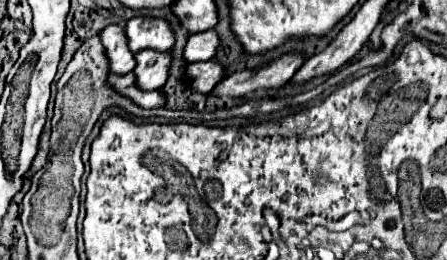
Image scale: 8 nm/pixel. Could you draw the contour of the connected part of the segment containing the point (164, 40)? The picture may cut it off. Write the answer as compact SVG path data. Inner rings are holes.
M135 17L125 23L125 37L127 47L133 53L139 53L143 49L153 51L169 51L173 45L173 31L163 19L145 19Z

